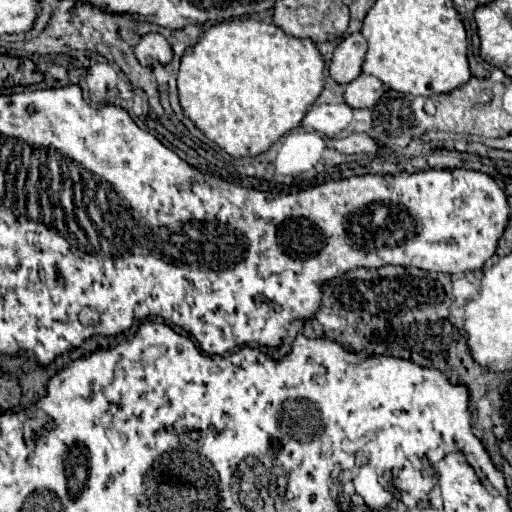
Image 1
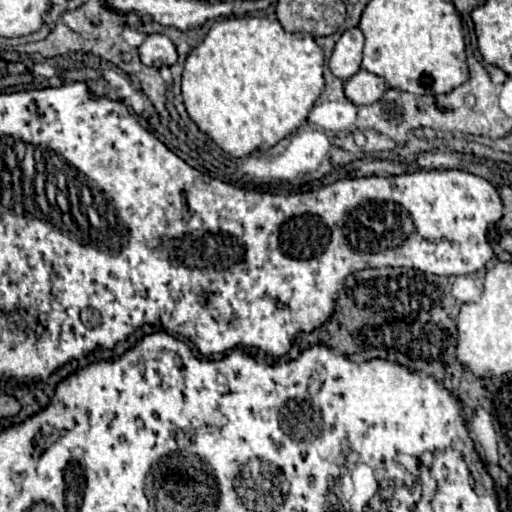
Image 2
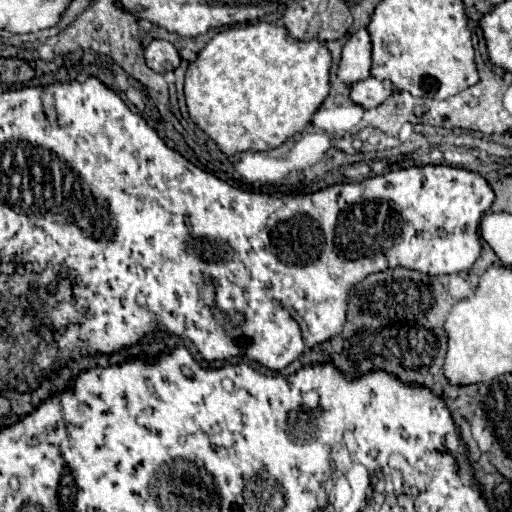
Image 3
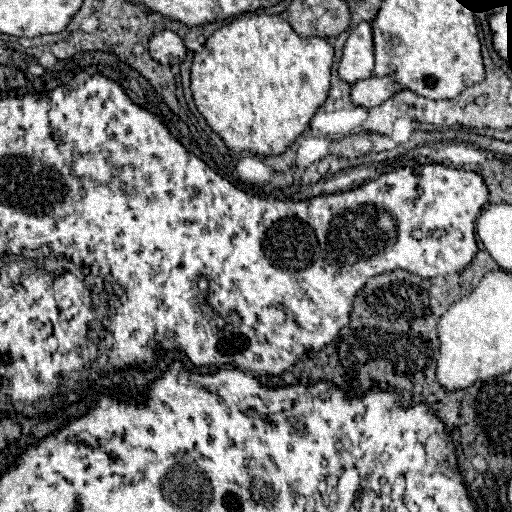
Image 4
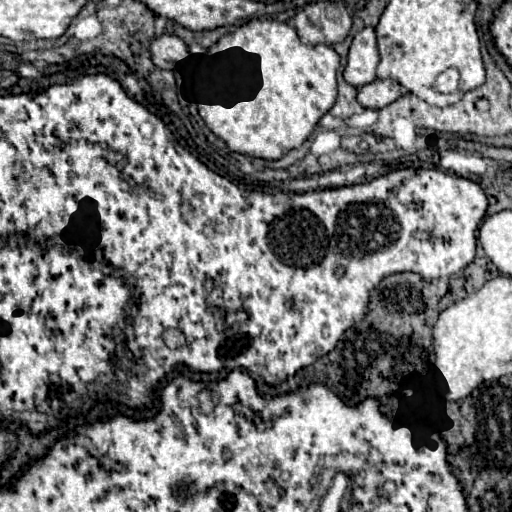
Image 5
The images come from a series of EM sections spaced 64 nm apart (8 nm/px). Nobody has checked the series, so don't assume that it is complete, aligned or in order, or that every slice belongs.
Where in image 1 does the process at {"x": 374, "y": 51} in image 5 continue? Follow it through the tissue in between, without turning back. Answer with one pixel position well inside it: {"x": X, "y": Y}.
{"x": 345, "y": 66}

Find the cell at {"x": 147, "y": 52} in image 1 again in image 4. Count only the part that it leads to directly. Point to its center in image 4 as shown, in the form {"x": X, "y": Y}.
{"x": 165, "y": 47}

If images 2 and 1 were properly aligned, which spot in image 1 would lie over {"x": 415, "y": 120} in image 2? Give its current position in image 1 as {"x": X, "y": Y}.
{"x": 417, "y": 121}

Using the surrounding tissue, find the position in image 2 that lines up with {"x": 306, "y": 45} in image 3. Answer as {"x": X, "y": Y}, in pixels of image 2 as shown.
{"x": 303, "y": 42}

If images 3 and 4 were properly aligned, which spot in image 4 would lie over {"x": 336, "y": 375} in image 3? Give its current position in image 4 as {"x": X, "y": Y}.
{"x": 333, "y": 375}

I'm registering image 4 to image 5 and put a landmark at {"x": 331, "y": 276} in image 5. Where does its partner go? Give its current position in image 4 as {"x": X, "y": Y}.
{"x": 324, "y": 280}

